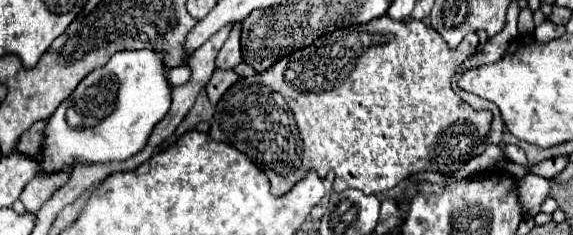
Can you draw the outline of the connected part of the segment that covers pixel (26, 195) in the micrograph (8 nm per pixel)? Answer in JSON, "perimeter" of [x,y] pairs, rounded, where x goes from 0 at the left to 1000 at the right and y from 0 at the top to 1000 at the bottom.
{"perimeter":[[[119,728],[112,736],[91,736],[91,753],[66,745],[63,770],[52,770],[45,804],[35,830],[35,855],[42,864],[49,906],[63,906],[77,855],[91,838],[91,821],[108,796],[119,770]]]}

